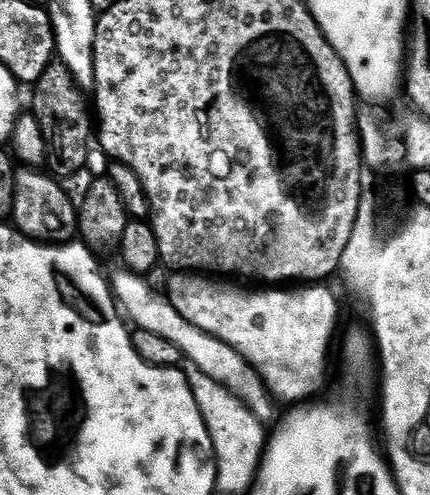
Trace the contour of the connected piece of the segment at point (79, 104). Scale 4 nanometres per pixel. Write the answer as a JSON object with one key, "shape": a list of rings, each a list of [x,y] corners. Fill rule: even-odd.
{"shape":[[[53,62],[46,66],[46,70],[36,79],[34,85],[36,93],[32,96],[32,108],[36,121],[42,126],[42,134],[48,143],[50,168],[57,177],[72,176],[80,172],[88,164],[88,151],[94,148],[94,120],[90,115],[90,104],[84,101],[85,93],[76,83],[76,75],[61,62]]]}

